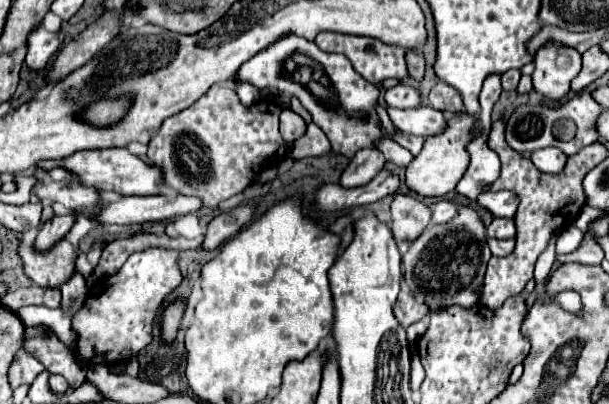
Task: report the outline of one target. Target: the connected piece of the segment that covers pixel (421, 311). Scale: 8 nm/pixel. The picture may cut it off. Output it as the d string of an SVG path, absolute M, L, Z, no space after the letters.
M403 289L399 293L399 299L395 303L395 317L399 319L399 323L403 327L409 327L415 321L421 321L425 315L429 313L429 307L425 307L425 303L417 303L411 295L411 291Z

